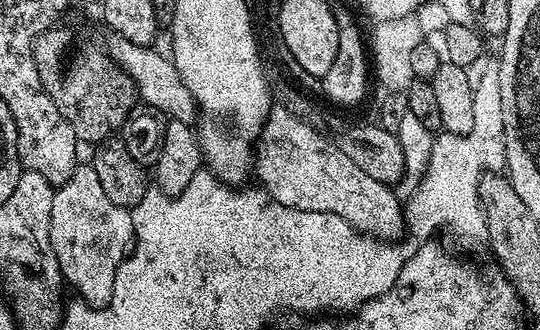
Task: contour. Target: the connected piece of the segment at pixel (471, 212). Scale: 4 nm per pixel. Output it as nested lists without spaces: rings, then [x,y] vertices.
[[[480,82],[472,89],[474,100],[474,128],[468,134],[441,133],[436,142],[436,159],[428,166],[424,179],[416,186],[409,202],[403,203],[404,224],[407,233],[412,233],[416,240],[428,240],[433,237],[435,230],[445,226],[448,230],[457,230],[464,238],[476,238],[485,233],[484,213],[480,207],[478,184],[480,183],[480,162],[496,162],[496,86]]]

